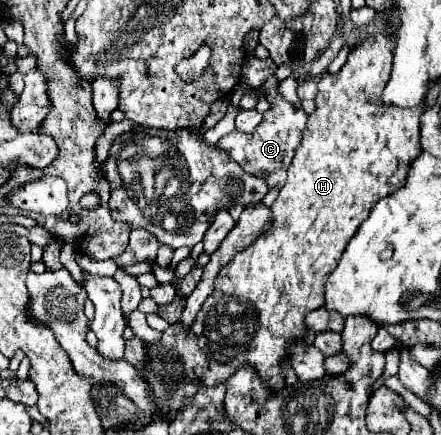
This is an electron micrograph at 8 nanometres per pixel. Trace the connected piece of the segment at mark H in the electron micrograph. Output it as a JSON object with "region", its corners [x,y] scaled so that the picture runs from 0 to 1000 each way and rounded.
{"region":[[[853,76],[794,117],[785,149],[766,168],[735,168],[721,182],[717,251],[698,269],[685,329],[653,384],[653,416],[617,467],[612,526],[499,618],[485,669],[426,761],[408,743],[385,747],[358,789],[336,793],[336,834],[322,848],[322,867],[349,894],[363,959],[385,945],[385,963],[395,963],[413,931],[413,908],[444,903],[440,871],[463,885],[490,885],[553,834],[571,834],[608,890],[630,894],[644,885],[630,834],[649,821],[649,784],[685,779],[707,789],[712,766],[694,756],[689,724],[735,701],[739,641],[766,609],[789,554],[834,499],[844,471],[916,425],[930,370],[952,356],[957,251],[912,251],[866,232],[871,195],[889,168],[889,103],[898,103],[893,76]]]}

